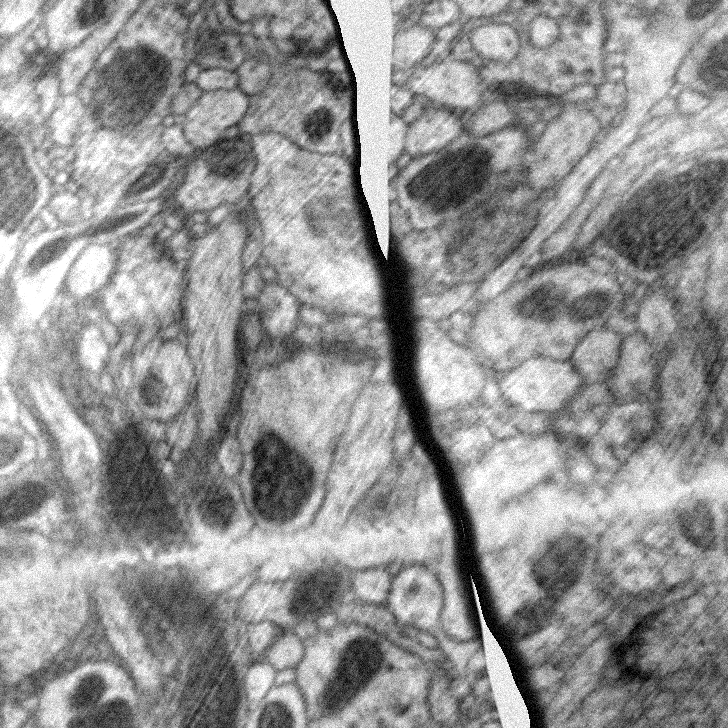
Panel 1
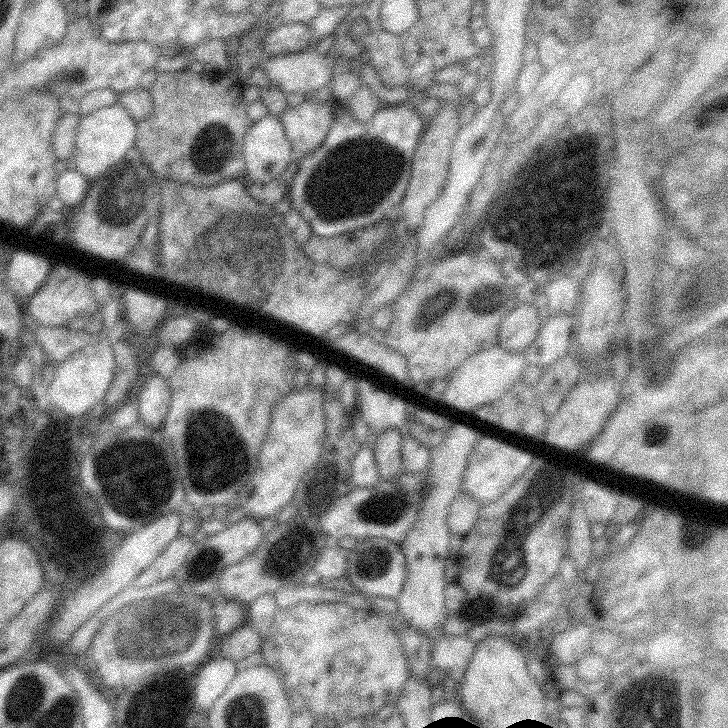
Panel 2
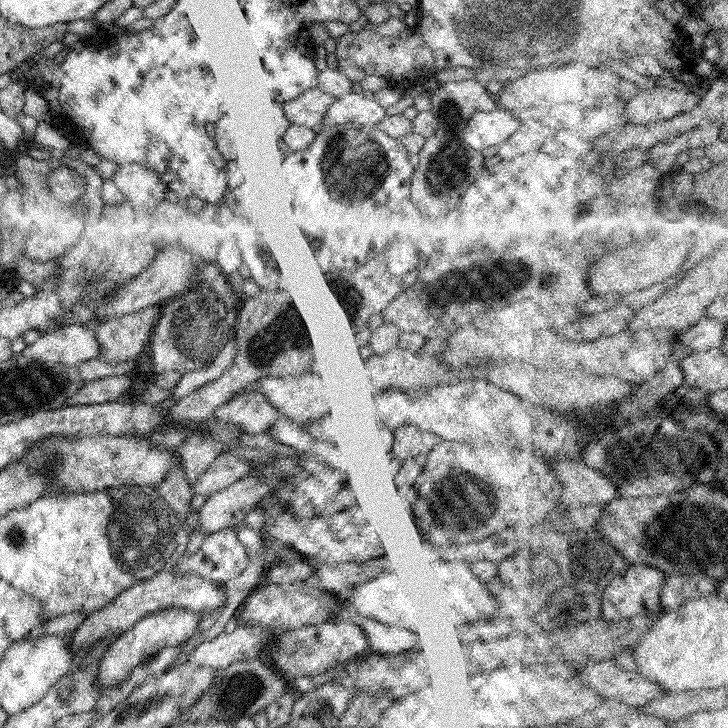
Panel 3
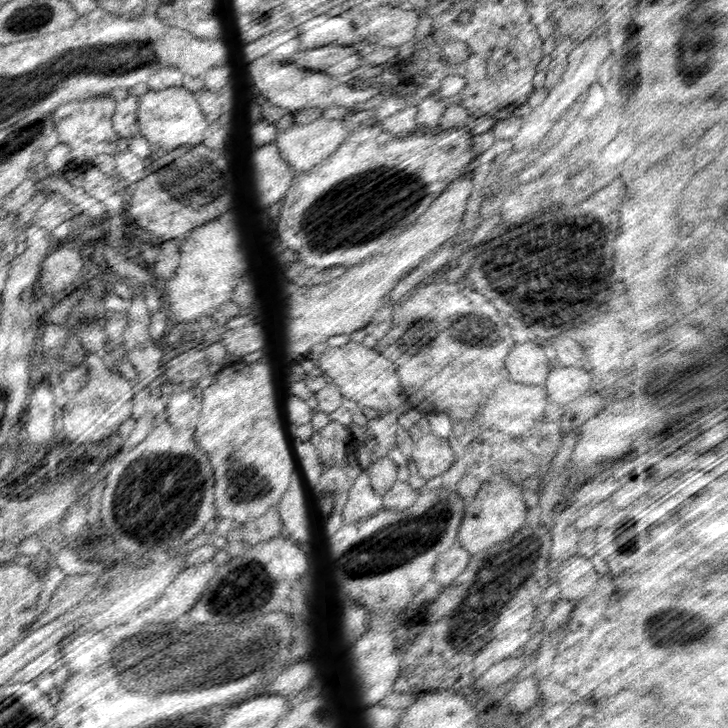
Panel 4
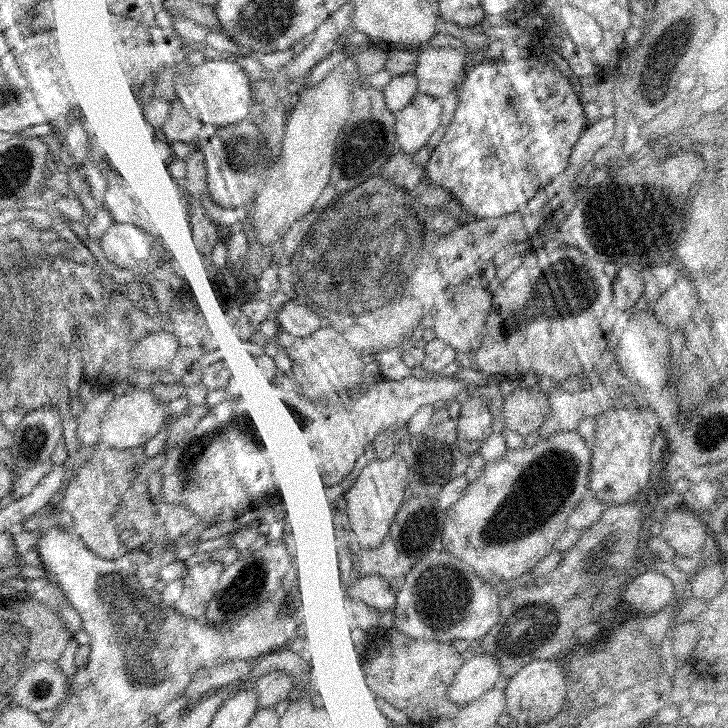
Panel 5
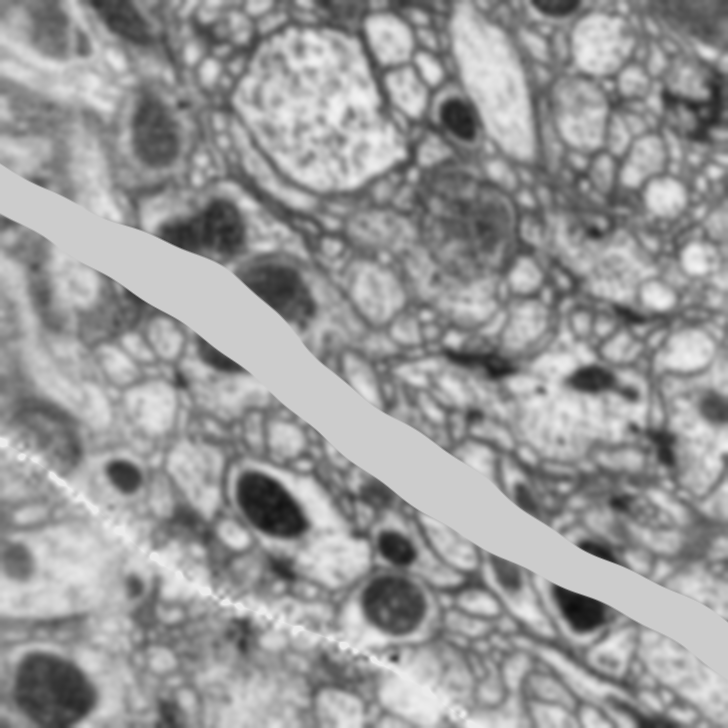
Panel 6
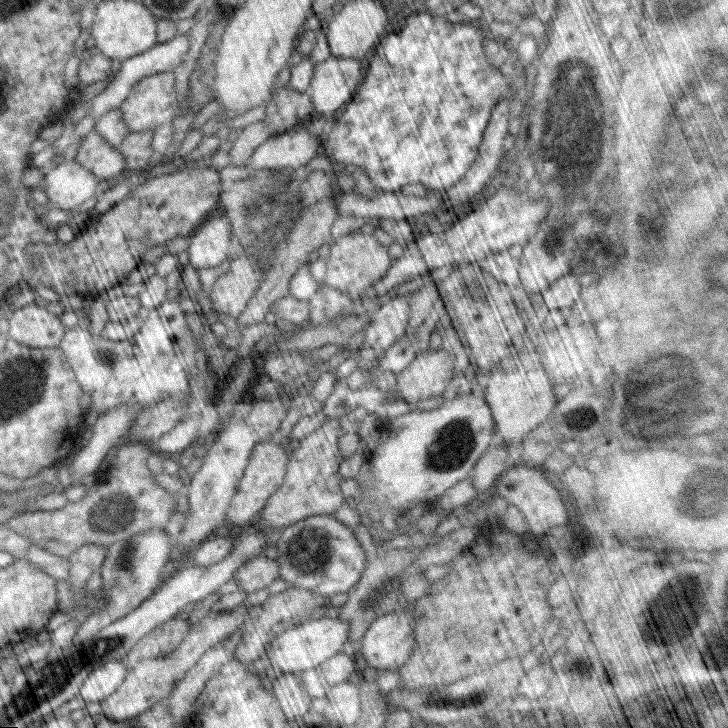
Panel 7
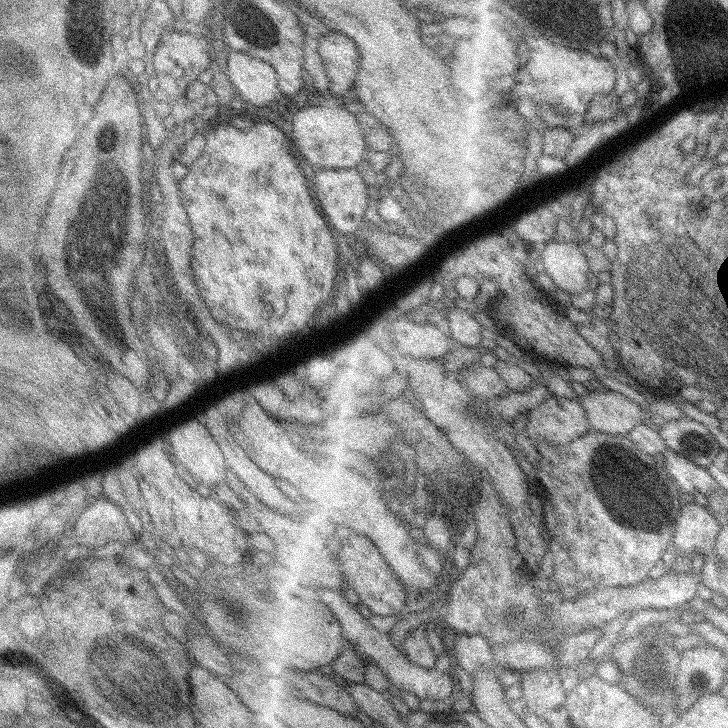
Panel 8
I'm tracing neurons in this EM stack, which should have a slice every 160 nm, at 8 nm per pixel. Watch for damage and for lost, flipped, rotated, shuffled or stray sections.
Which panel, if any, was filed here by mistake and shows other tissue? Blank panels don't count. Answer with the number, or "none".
3

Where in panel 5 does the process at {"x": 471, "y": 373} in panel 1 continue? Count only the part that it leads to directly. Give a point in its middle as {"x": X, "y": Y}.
{"x": 460, "y": 322}

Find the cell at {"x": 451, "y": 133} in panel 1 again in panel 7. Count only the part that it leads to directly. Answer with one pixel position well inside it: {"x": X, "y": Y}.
{"x": 351, "y": 34}

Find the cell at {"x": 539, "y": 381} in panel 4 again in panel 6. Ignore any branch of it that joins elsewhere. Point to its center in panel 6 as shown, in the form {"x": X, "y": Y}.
{"x": 167, "y": 338}

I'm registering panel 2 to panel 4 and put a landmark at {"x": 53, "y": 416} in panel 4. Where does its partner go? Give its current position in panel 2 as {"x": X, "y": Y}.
{"x": 36, "y": 392}

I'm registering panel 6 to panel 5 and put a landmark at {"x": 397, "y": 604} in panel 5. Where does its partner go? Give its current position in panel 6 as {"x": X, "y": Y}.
{"x": 444, "y": 613}

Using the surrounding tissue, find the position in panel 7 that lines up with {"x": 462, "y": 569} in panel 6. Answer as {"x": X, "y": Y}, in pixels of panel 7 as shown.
{"x": 239, "y": 514}

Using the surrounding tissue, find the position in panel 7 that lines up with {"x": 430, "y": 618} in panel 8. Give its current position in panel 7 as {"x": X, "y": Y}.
{"x": 198, "y": 523}

